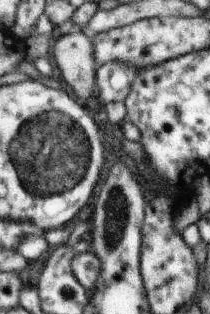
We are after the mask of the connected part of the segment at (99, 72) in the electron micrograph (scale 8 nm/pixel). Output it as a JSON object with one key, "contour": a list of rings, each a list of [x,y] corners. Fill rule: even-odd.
{"contour":[[[107,62],[96,68],[97,88],[104,104],[125,101],[137,76],[135,66],[123,62]]]}

